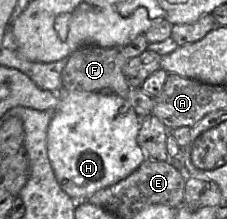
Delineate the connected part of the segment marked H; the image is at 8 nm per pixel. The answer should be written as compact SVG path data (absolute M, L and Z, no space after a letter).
M63 90L59 99L47 130L47 154L60 187L77 203L83 203L98 190L130 175L147 158L137 143L141 118L127 99L114 94Z

